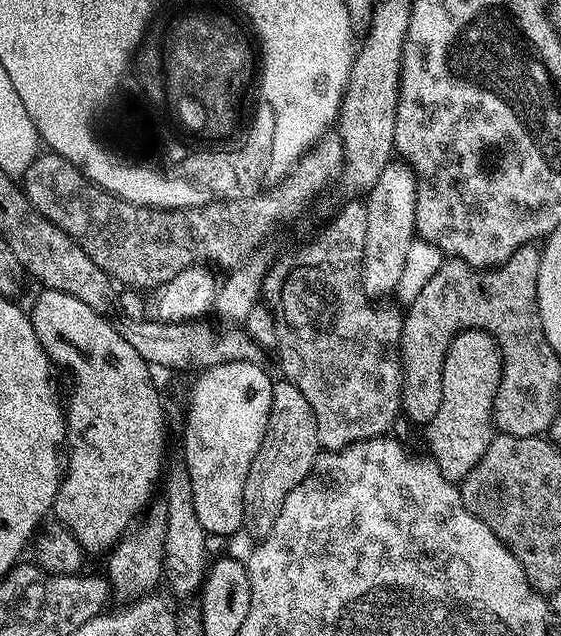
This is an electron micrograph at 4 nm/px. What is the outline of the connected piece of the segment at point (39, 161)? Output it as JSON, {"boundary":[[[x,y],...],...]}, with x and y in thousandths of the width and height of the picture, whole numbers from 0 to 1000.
{"boundary":[[[585,209],[519,264],[510,280],[496,291],[446,313],[406,311],[405,319],[364,318],[353,325],[324,329],[246,325],[230,316],[212,313],[207,307],[196,307],[193,300],[182,300],[171,288],[160,288],[128,256],[116,253],[116,247],[96,241],[70,242],[59,259],[45,266],[37,278],[37,292],[59,329],[66,329],[73,341],[102,354],[102,360],[123,366],[123,373],[130,373],[130,379],[137,379],[137,385],[144,385],[144,392],[159,398],[159,410],[166,410],[173,423],[185,426],[207,447],[221,445],[226,450],[221,453],[257,461],[255,458],[267,459],[308,442],[316,429],[357,417],[355,414],[385,414],[390,420],[408,420],[405,423],[419,423],[439,415],[433,412],[503,351],[529,343],[545,329],[547,319],[558,318],[595,281],[610,278],[611,242],[615,242],[611,217],[601,209]]]}

